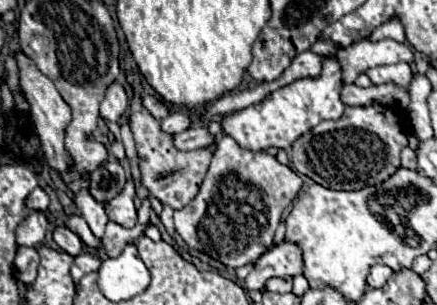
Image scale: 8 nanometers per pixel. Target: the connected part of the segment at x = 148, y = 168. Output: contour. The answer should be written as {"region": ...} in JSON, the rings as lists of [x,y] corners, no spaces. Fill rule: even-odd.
{"region":[[[130,54],[126,56],[126,66],[128,66],[128,82],[132,84],[136,92],[130,106],[130,128],[132,128],[138,156],[140,156],[142,182],[150,190],[150,194],[156,196],[162,204],[170,204],[172,208],[184,208],[198,194],[212,154],[206,148],[190,150],[190,152],[182,152],[174,148],[172,134],[162,132],[160,122],[152,118],[152,114],[148,114],[140,102],[140,74],[136,72],[136,62],[132,60]]]}

